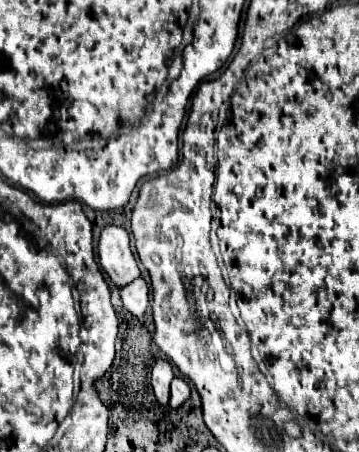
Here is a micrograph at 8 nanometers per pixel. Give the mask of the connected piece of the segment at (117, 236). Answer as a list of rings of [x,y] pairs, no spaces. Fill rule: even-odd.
[[[104,227],[98,241],[98,257],[102,269],[118,287],[124,287],[140,277],[138,263],[130,249],[130,237],[124,227]]]

